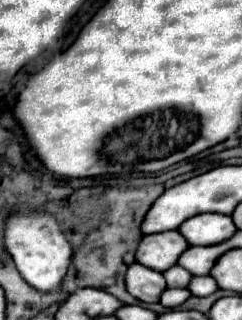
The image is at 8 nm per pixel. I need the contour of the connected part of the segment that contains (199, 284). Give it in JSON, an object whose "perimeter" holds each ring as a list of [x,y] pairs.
{"perimeter":[[[207,275],[207,277],[193,277],[193,283],[189,283],[187,289],[197,297],[207,297],[207,295],[215,293],[219,287],[217,287],[215,279],[211,275]]]}

